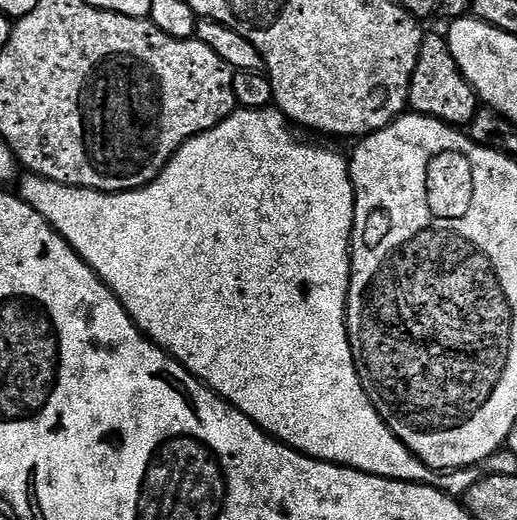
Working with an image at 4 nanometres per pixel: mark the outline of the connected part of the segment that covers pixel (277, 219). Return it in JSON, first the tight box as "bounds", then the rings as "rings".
{"bounds":[19,108,479,496],"rings":[[[276,108],[264,110],[233,111],[215,128],[195,136],[175,152],[175,156],[161,169],[161,174],[154,182],[142,186],[140,190],[122,190],[106,192],[88,190],[82,186],[64,186],[41,178],[32,172],[20,179],[19,196],[28,206],[35,208],[53,225],[71,244],[76,254],[109,285],[111,292],[123,304],[134,324],[140,328],[146,338],[156,346],[173,355],[177,363],[185,370],[190,370],[204,386],[214,390],[224,402],[229,402],[236,410],[243,412],[260,430],[271,435],[285,446],[290,446],[308,458],[317,458],[320,462],[333,462],[336,466],[350,466],[353,470],[362,470],[371,476],[390,478],[400,482],[414,482],[420,486],[430,486],[450,496],[463,496],[479,479],[476,469],[430,470],[391,432],[391,428],[379,416],[371,404],[367,392],[361,383],[357,365],[353,359],[353,349],[349,339],[349,281],[353,271],[353,217],[355,200],[353,199],[353,181],[349,175],[346,155],[336,154],[333,150],[320,150],[317,146],[308,146],[297,142],[292,134],[290,123],[284,114]]]}

